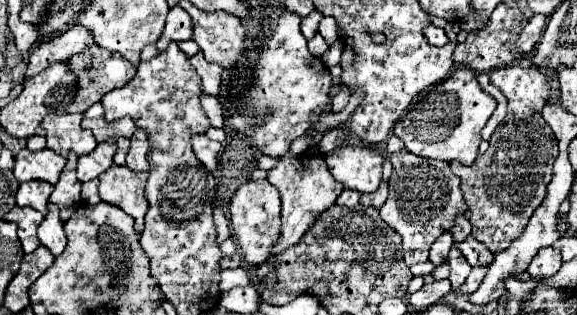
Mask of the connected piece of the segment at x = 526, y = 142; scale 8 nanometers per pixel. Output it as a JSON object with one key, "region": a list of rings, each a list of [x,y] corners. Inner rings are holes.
{"region":[[[500,67],[490,71],[490,81],[506,95],[508,113],[492,133],[486,155],[480,155],[470,167],[452,161],[450,169],[462,181],[464,201],[472,213],[472,235],[488,245],[492,253],[498,253],[508,249],[510,243],[522,235],[532,213],[542,203],[552,179],[558,143],[540,115],[550,95],[550,85],[538,67]]]}

